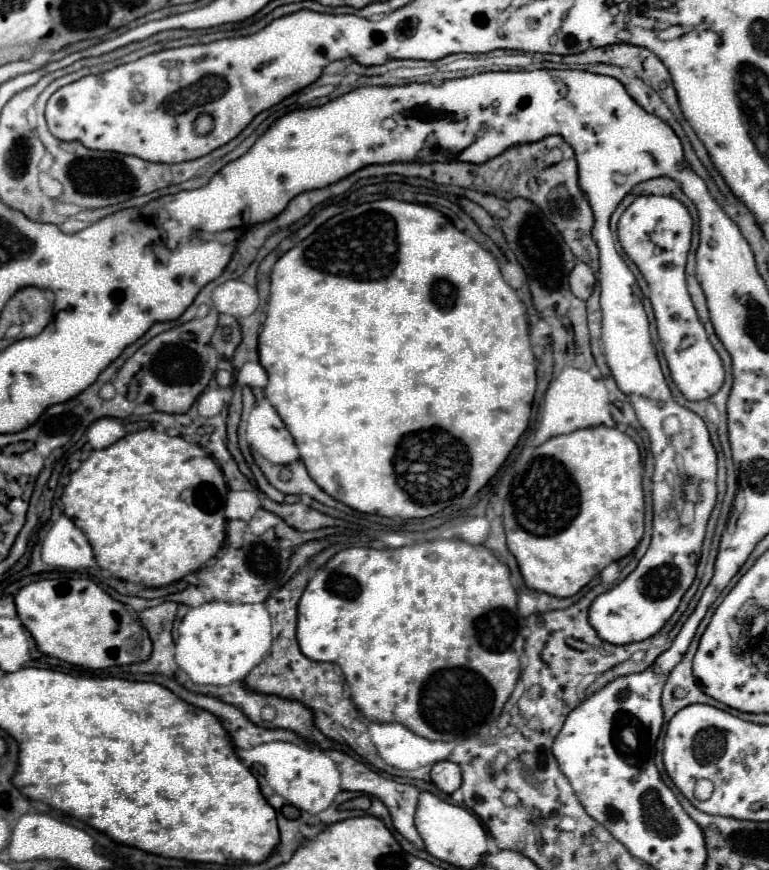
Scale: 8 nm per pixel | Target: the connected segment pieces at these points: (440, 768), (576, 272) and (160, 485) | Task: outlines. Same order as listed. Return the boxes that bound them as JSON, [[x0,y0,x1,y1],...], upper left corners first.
[[431,762,461,794],[569,262,595,300],[61,428,229,588]]

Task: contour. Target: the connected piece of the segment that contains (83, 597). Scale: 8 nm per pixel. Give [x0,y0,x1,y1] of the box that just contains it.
[15,578,151,670]

